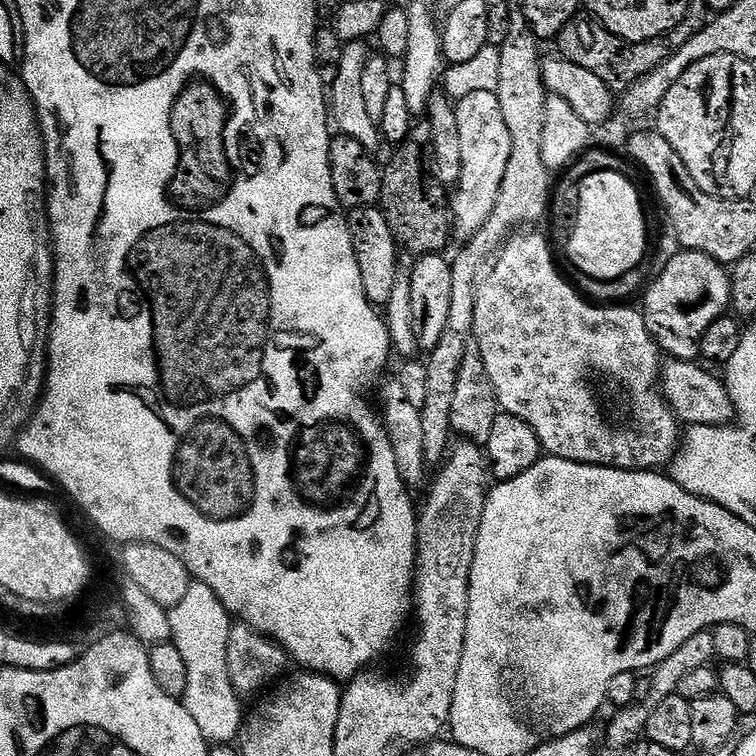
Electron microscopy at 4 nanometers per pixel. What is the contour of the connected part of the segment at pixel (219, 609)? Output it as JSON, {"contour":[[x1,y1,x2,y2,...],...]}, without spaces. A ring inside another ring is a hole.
{"contour":[[194,582,186,590,186,598,168,613,171,643,176,644,186,664,186,690,182,697,184,709,198,722,205,740,213,745,231,745,239,737,246,719,245,709,240,709,241,693,230,682,228,669,228,639,234,620,222,606,218,594,210,586]]}

